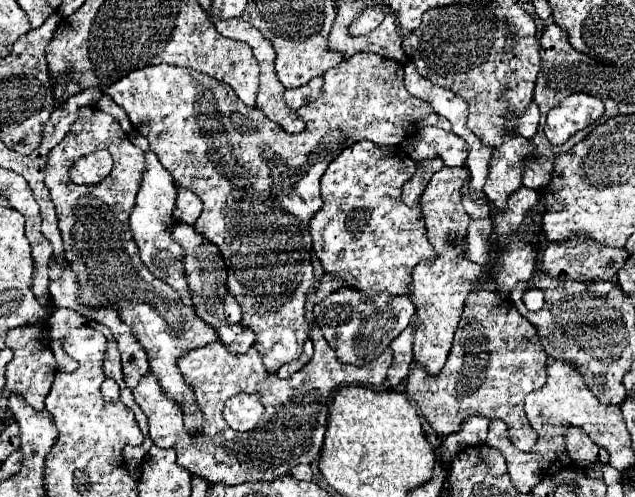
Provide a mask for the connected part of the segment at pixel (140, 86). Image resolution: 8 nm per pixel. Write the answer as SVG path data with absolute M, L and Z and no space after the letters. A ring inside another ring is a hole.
M360 52L360 54L354 54L352 58L348 60L342 60L336 68L328 70L324 74L324 86L322 86L322 94L312 102L312 104L306 104L302 108L302 120L306 122L306 128L300 132L300 134L288 134L288 132L282 132L280 126L276 126L272 120L264 118L264 112L258 110L258 108L250 108L246 106L244 102L240 102L240 98L236 98L234 90L230 90L228 84L222 84L206 74L200 74L192 68L180 68L180 66L172 66L172 64L158 64L158 66L148 66L148 68L142 68L142 70L134 70L130 72L128 76L124 76L120 82L112 84L110 88L104 90L120 108L126 110L132 126L148 138L150 142L150 150L158 156L160 164L172 174L176 186L182 186L182 188L188 188L192 190L194 194L200 196L200 200L204 202L204 210L200 214L200 218L196 220L194 228L196 232L200 232L202 236L206 236L212 244L216 244L224 256L224 262L226 262L226 272L228 272L228 280L226 280L226 288L228 292L236 298L236 302L240 302L240 308L242 308L242 322L246 328L252 328L252 332L256 334L256 350L260 350L260 356L264 360L264 368L268 374L276 372L282 364L290 362L290 360L296 360L300 354L302 354L302 346L304 342L308 340L308 332L310 332L310 326L306 322L306 312L304 312L304 302L306 302L306 294L312 292L314 284L316 284L316 278L314 278L314 266L312 266L312 236L310 236L310 220L312 216L316 214L316 210L320 210L324 206L322 198L320 198L320 178L322 174L326 172L328 164L350 144L354 142L360 142L360 140L370 140L378 146L390 146L390 144L400 144L404 138L412 136L416 130L424 128L424 126L438 126L438 128L444 128L446 132L450 132L450 122L436 114L432 110L432 106L420 98L414 98L406 88L404 88L404 66L394 62L394 60L388 60L388 58L380 58L378 54L366 54L366 52ZM244 236L264 236L264 240L254 240L254 242L248 242L246 248L244 248Z

